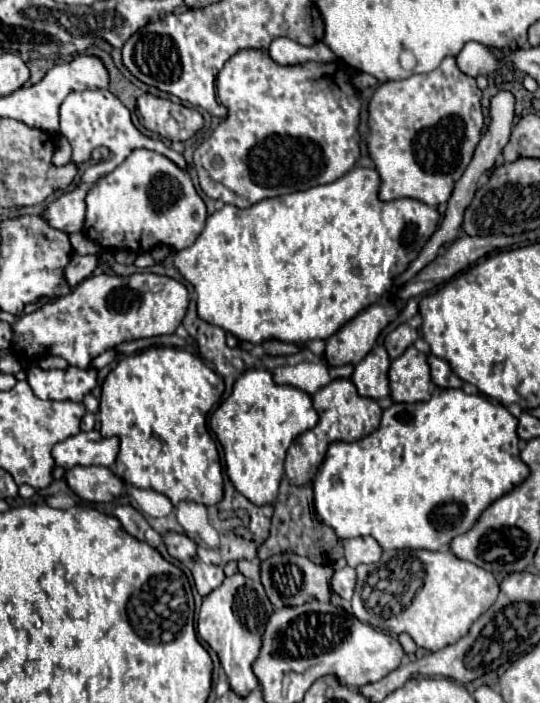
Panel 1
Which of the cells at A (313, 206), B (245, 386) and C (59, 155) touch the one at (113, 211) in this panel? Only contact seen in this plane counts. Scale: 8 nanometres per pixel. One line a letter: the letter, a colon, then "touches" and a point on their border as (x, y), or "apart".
A: touches (196, 237)
B: apart
C: apart

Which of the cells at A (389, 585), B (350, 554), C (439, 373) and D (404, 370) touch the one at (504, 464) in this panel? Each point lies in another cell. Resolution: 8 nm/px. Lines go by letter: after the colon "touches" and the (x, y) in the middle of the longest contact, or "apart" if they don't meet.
A: touches (415, 548)
B: touches (367, 535)
C: touches (447, 387)
D: touches (416, 401)

